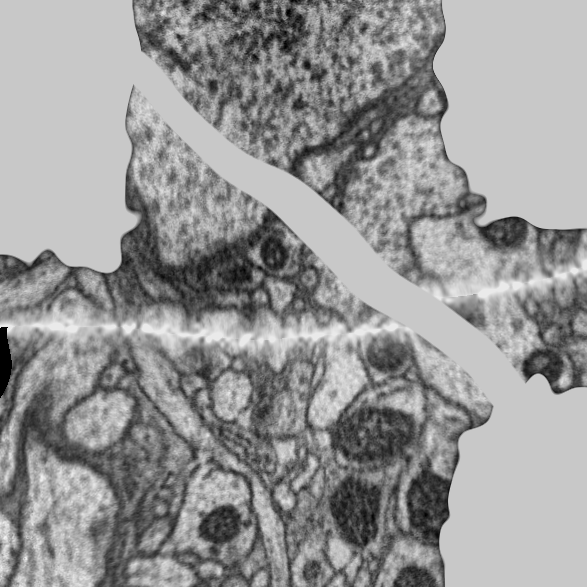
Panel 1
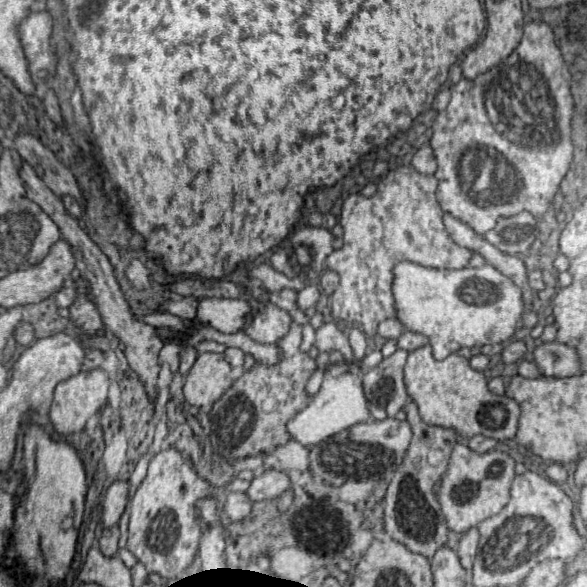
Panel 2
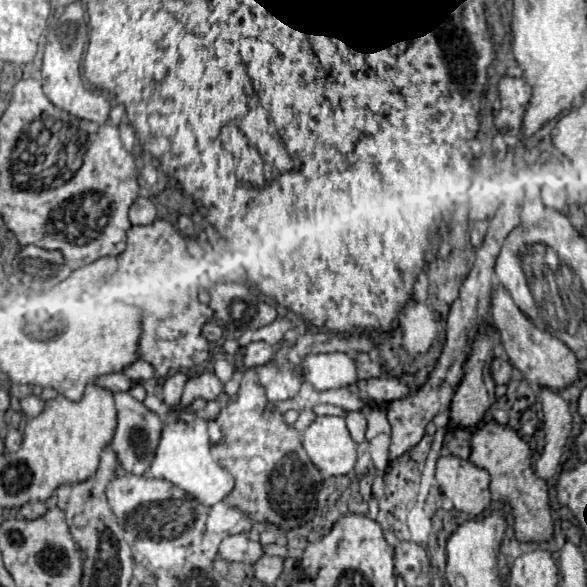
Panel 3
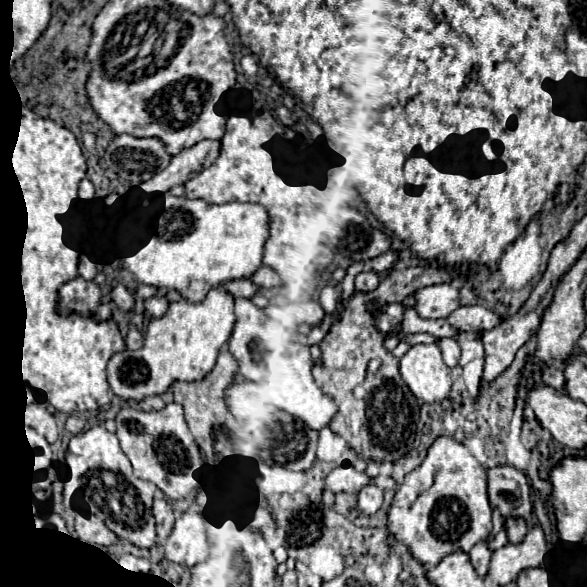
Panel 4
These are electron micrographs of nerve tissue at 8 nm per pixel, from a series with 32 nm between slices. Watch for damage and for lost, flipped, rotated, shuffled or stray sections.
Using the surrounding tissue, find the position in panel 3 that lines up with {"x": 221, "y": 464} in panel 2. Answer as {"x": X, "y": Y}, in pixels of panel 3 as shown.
{"x": 295, "y": 529}

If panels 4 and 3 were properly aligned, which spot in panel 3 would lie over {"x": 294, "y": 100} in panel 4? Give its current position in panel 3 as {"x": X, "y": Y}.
{"x": 195, "y": 204}

